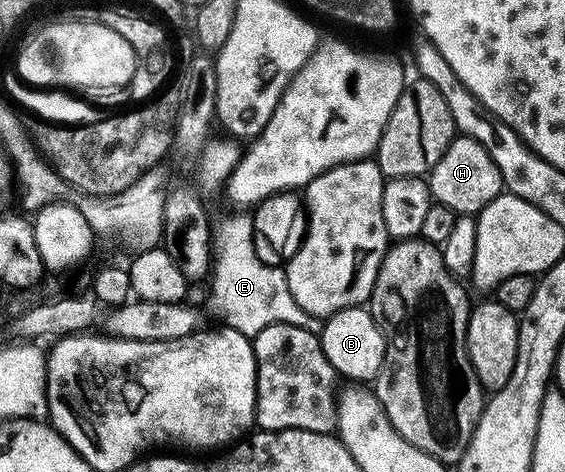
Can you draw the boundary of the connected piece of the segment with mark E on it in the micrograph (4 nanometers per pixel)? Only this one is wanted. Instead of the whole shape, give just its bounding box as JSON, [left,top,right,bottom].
[207,216,324,339]

